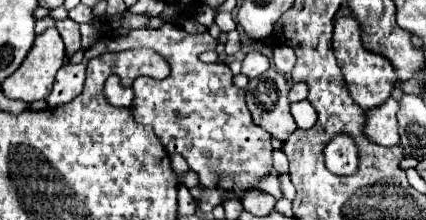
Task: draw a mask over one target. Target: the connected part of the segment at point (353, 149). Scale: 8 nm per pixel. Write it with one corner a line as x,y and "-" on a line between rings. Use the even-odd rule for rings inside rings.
339,134
339,138
331,138
325,146
325,166
331,174
351,176
359,166
359,148
349,134

